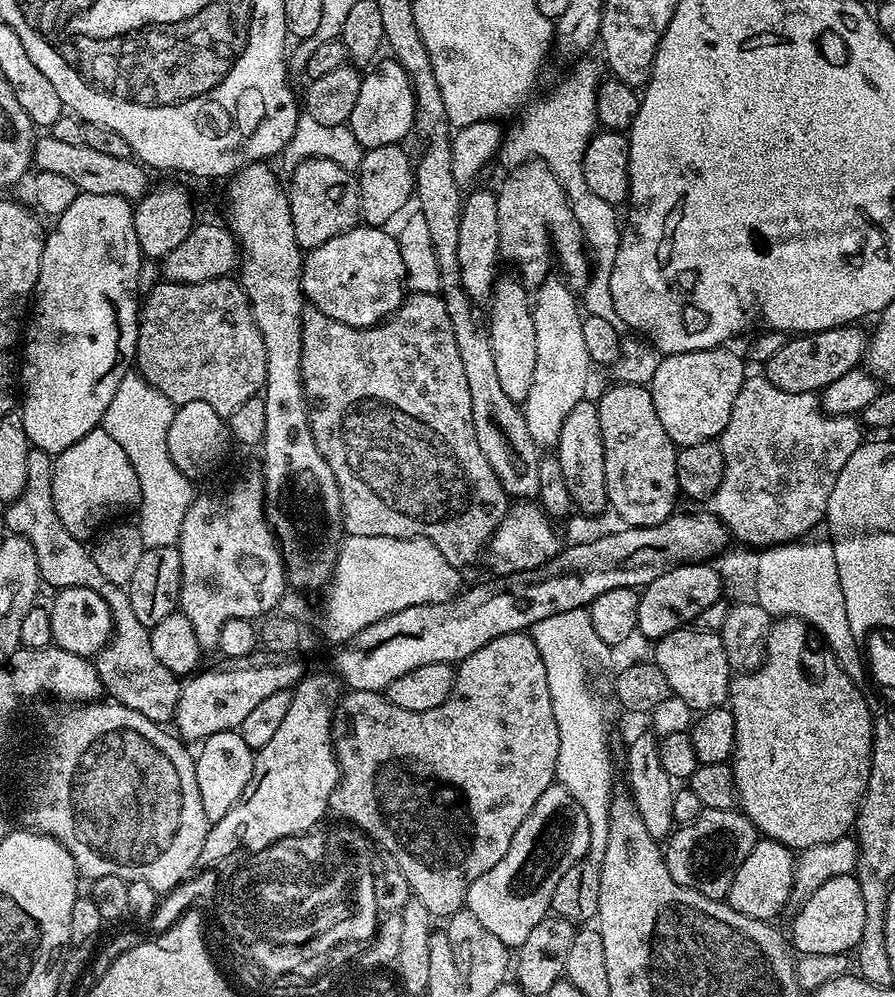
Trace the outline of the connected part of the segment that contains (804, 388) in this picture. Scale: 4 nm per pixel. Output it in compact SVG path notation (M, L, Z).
M843 324L840 328L831 328L811 334L796 334L785 339L778 354L763 361L762 374L778 390L786 390L790 394L819 393L830 382L842 378L846 370L861 367L864 352L868 349L869 333L863 332L856 324Z

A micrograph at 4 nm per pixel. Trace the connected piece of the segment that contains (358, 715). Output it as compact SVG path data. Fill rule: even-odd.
M527 631L502 634L486 646L474 650L474 654L459 661L456 668L456 681L452 693L442 702L442 706L434 706L434 710L402 710L402 706L394 706L384 692L345 691L336 702L336 710L332 713L332 748L336 751L336 761L340 767L340 782L330 794L328 807L333 817L347 822L365 832L376 841L381 849L393 856L401 868L401 874L408 879L411 895L430 910L434 918L447 918L465 907L464 899L468 887L486 870L498 866L510 850L510 842L514 842L514 834L518 826L534 810L534 802L542 798L544 791L552 785L556 778L558 766L558 722L554 718L554 706L550 702L550 682L546 682L546 666L542 662L542 654L538 654L538 646Z

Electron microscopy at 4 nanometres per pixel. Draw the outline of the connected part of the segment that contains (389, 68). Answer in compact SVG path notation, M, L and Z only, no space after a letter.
M388 58L381 66L380 72L372 72L363 77L358 102L354 106L354 114L350 127L364 150L400 144L407 132L411 133L416 121L416 103L412 93L412 83L406 70L397 60Z

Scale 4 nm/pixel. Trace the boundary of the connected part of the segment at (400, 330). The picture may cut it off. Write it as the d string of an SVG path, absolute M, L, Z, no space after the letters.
M435 292L405 295L404 301L387 320L369 328L346 326L346 322L338 322L322 314L322 310L305 307L302 314L300 377L304 383L304 395L312 407L308 414L308 421L312 423L312 437L334 474L334 482L338 482L343 531L349 536L389 536L403 540L421 536L434 542L438 550L442 550L442 558L446 558L453 568L464 570L467 564L474 563L476 555L485 551L492 533L508 513L510 497L506 490L502 490L502 482L498 482L498 474L494 474L490 462L486 462L482 446L478 446L478 438L474 434L474 414L470 414L470 389L466 387L466 373L462 371L458 342L454 342L454 326L450 326L450 314L444 305L443 296Z

